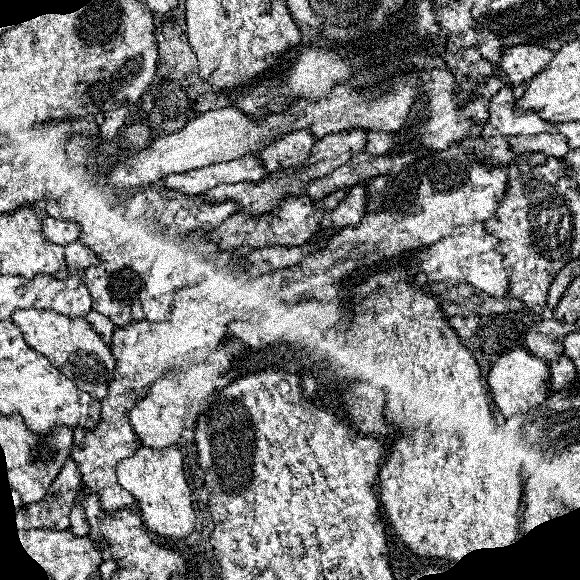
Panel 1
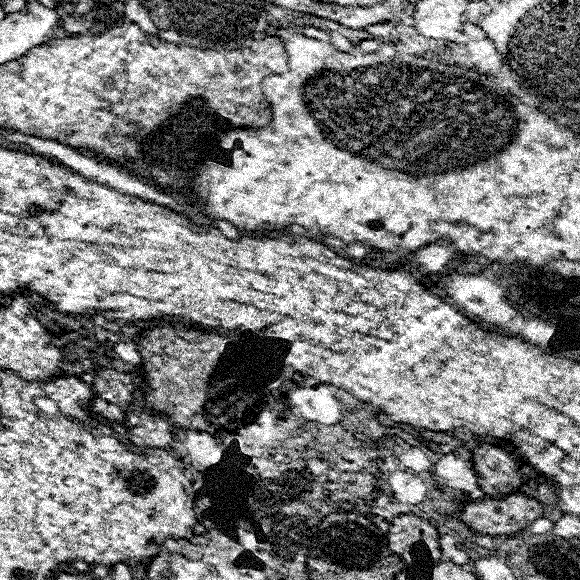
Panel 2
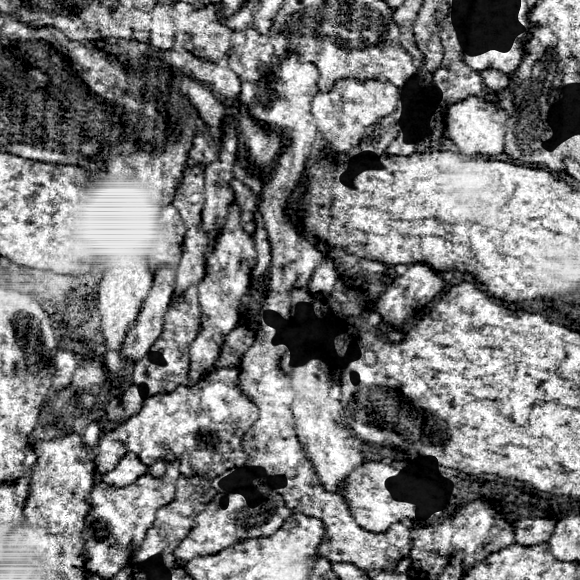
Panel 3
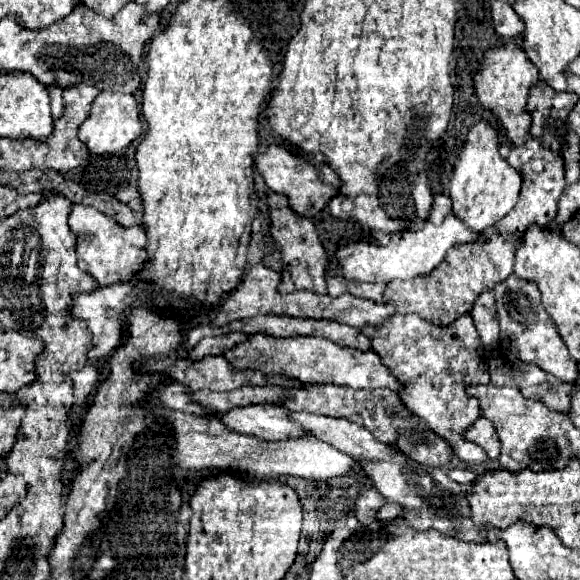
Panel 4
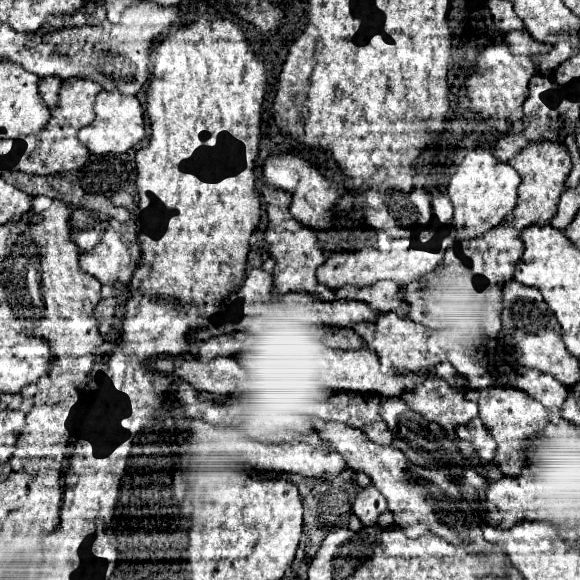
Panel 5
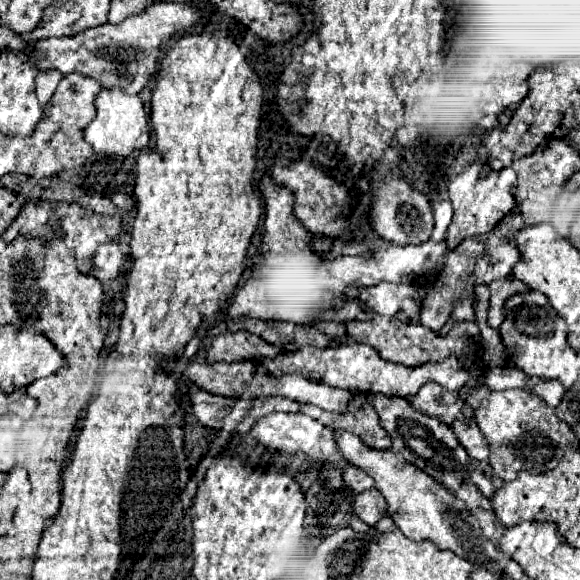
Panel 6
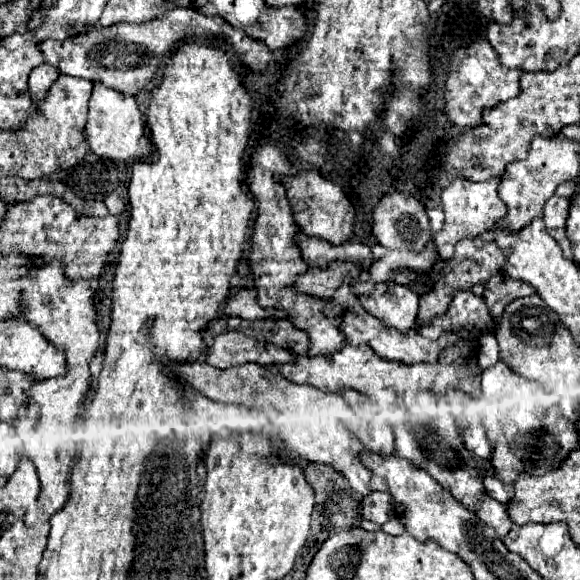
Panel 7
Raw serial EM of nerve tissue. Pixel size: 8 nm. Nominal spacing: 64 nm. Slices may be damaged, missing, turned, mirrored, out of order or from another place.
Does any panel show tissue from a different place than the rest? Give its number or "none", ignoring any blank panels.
2

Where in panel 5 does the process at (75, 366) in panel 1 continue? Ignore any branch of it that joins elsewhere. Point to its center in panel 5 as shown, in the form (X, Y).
(532, 335)

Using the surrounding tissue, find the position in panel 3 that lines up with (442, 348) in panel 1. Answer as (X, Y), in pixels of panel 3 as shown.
(415, 176)

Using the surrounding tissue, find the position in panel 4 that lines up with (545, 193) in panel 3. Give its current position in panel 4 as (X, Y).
(167, 46)

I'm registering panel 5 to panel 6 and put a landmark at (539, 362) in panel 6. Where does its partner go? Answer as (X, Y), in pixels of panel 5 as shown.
(539, 362)

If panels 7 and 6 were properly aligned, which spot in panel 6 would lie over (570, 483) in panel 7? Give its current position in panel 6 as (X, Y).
(563, 484)

